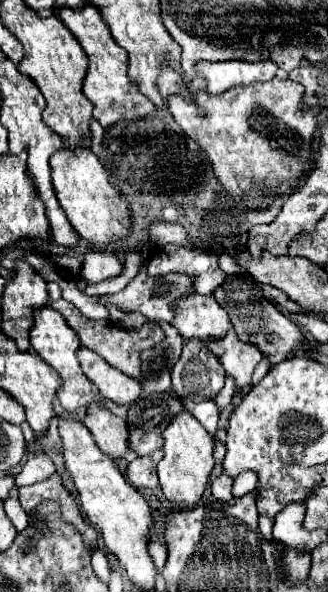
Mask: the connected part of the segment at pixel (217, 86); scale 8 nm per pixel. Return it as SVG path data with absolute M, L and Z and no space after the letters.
M202 61L196 65L196 73L206 79L208 93L228 91L236 83L254 83L254 81L268 81L276 77L276 63L272 61L218 61L208 63Z

